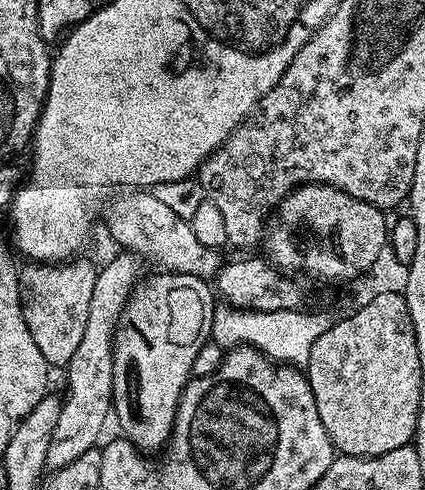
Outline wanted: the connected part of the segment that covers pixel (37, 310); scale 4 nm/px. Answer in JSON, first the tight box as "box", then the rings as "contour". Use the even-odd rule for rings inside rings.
{"box":[18,257,98,365],"contour":[[[75,257],[57,265],[49,261],[34,261],[30,267],[21,268],[18,290],[22,293],[22,316],[32,333],[32,341],[46,362],[51,365],[69,364],[72,353],[84,337],[84,325],[88,325],[88,304],[92,301],[92,289],[96,285],[98,267],[90,259]]]}

